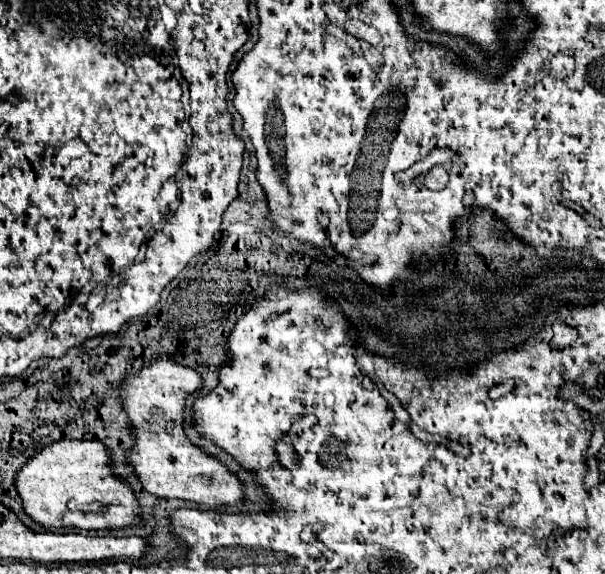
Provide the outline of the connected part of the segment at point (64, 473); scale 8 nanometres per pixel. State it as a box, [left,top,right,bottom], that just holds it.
[15,439,139,531]

